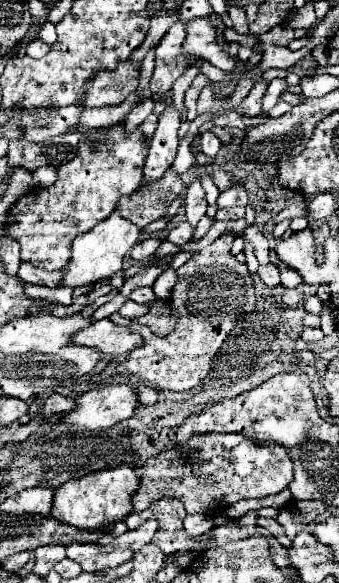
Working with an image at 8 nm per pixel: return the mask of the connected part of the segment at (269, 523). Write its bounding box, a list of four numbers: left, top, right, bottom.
[256,517,290,547]

